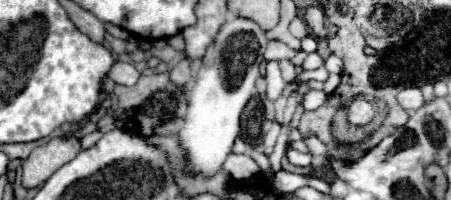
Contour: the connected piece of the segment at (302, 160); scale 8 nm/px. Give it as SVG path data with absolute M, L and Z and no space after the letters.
M287 146L287 160L293 164L293 166L309 166L313 156L309 152L299 152L291 146Z

